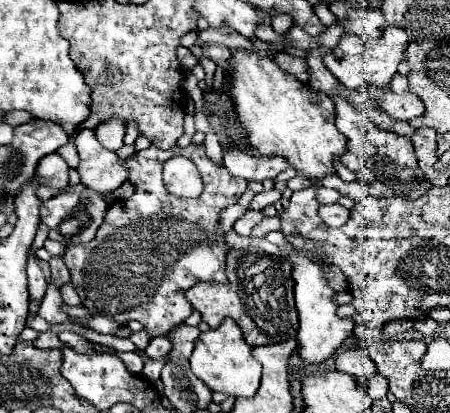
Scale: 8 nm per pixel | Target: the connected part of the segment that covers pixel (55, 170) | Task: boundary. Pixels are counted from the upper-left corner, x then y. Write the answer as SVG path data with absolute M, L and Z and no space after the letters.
M57 152L47 154L39 162L37 174L41 176L43 184L47 184L47 186L53 188L53 194L59 194L69 184L69 164Z

